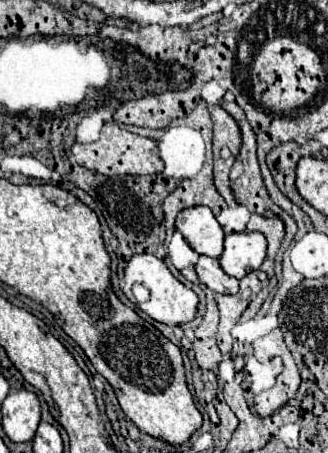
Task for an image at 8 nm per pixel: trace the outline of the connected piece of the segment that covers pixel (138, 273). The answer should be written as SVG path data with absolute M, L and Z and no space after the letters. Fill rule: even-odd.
M143 253L143 255L133 255L133 257L131 257L131 261L127 263L125 273L123 273L123 287L121 287L121 291L123 291L125 297L127 297L131 303L135 303L143 313L147 313L151 319L155 319L155 321L159 321L159 323L163 323L163 325L181 325L181 323L187 323L187 321L191 321L191 319L195 317L195 313L197 313L197 303L199 303L197 295L195 295L191 289L187 289L181 281L177 281L177 279L171 275L171 271L167 269L167 265L165 265L161 259L157 259L155 255ZM137 285L141 285L141 287L147 289L149 299L139 301L139 299L135 297L133 289L135 289Z

